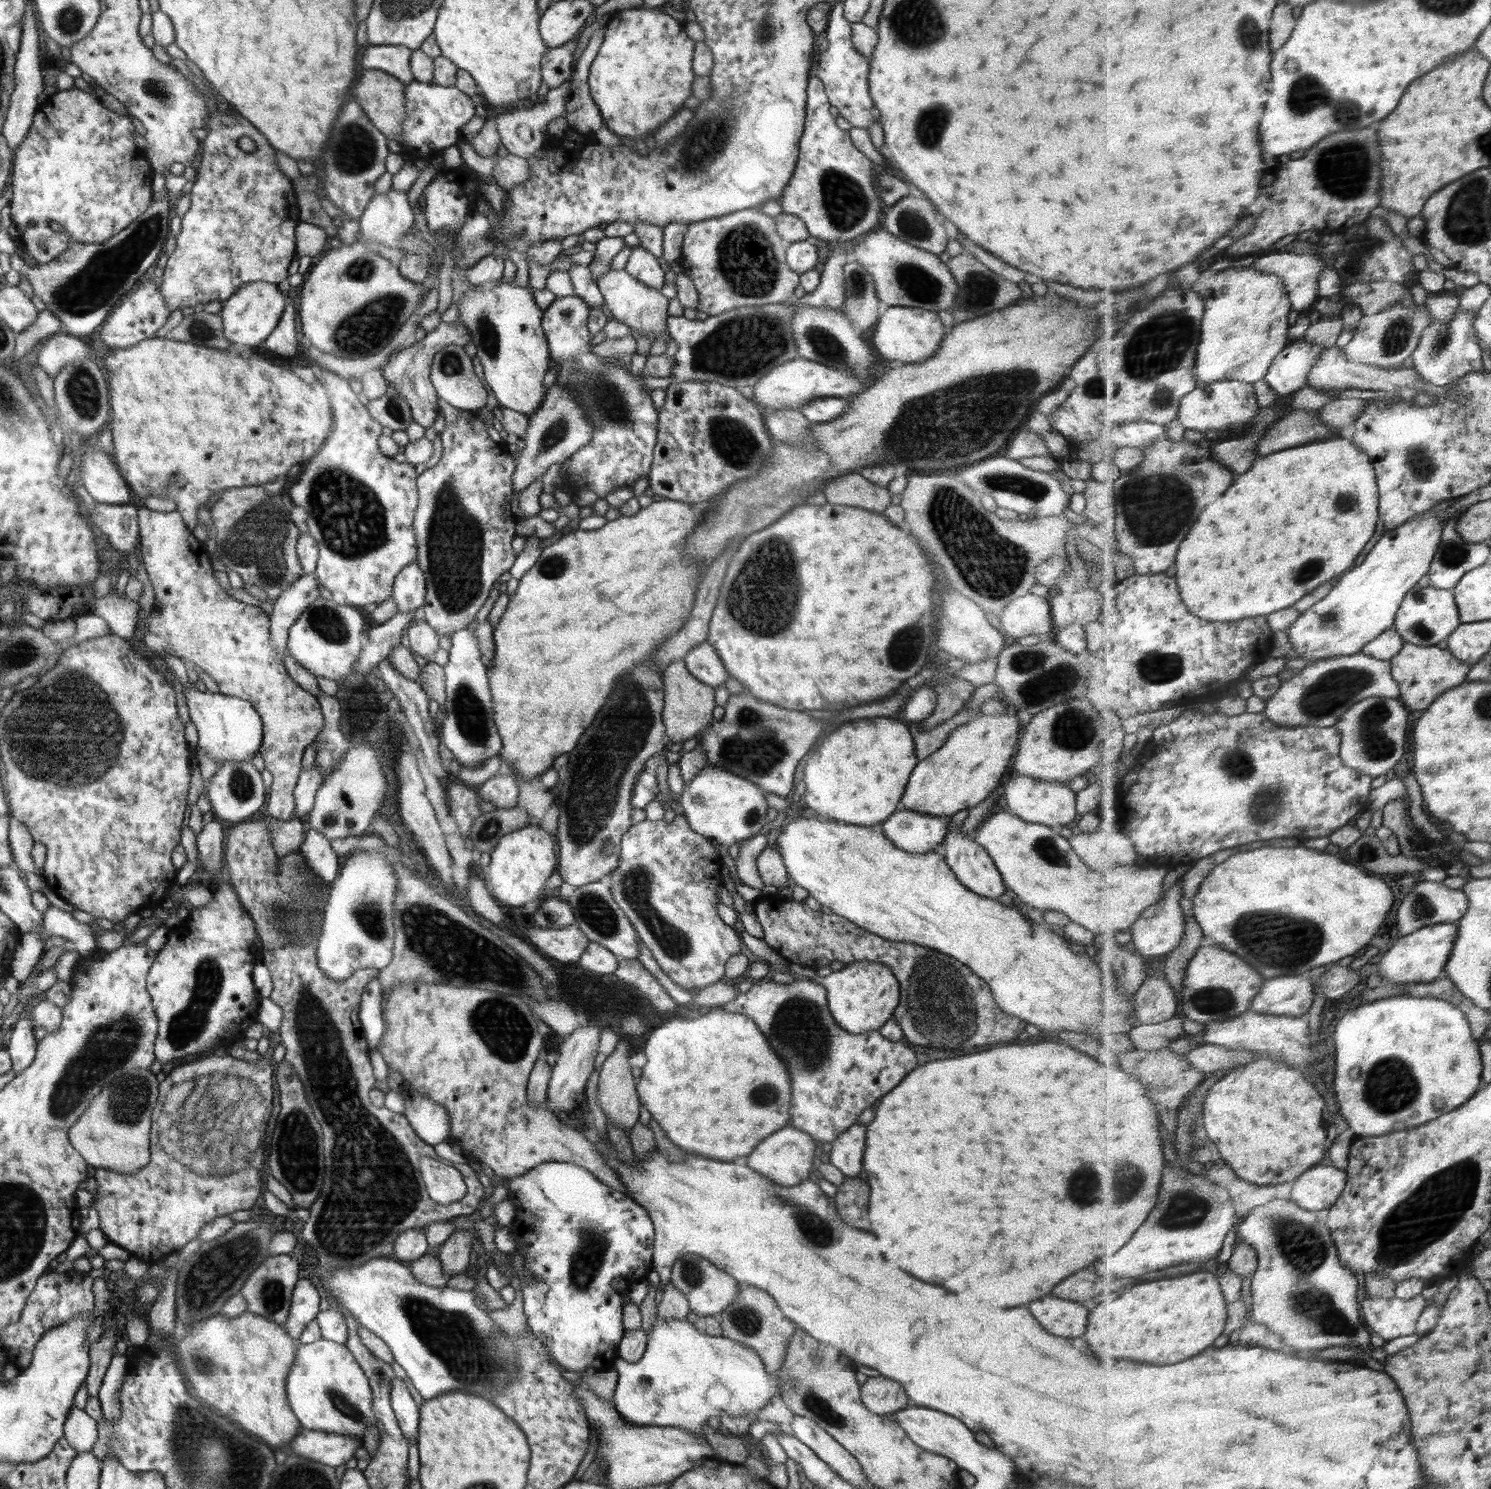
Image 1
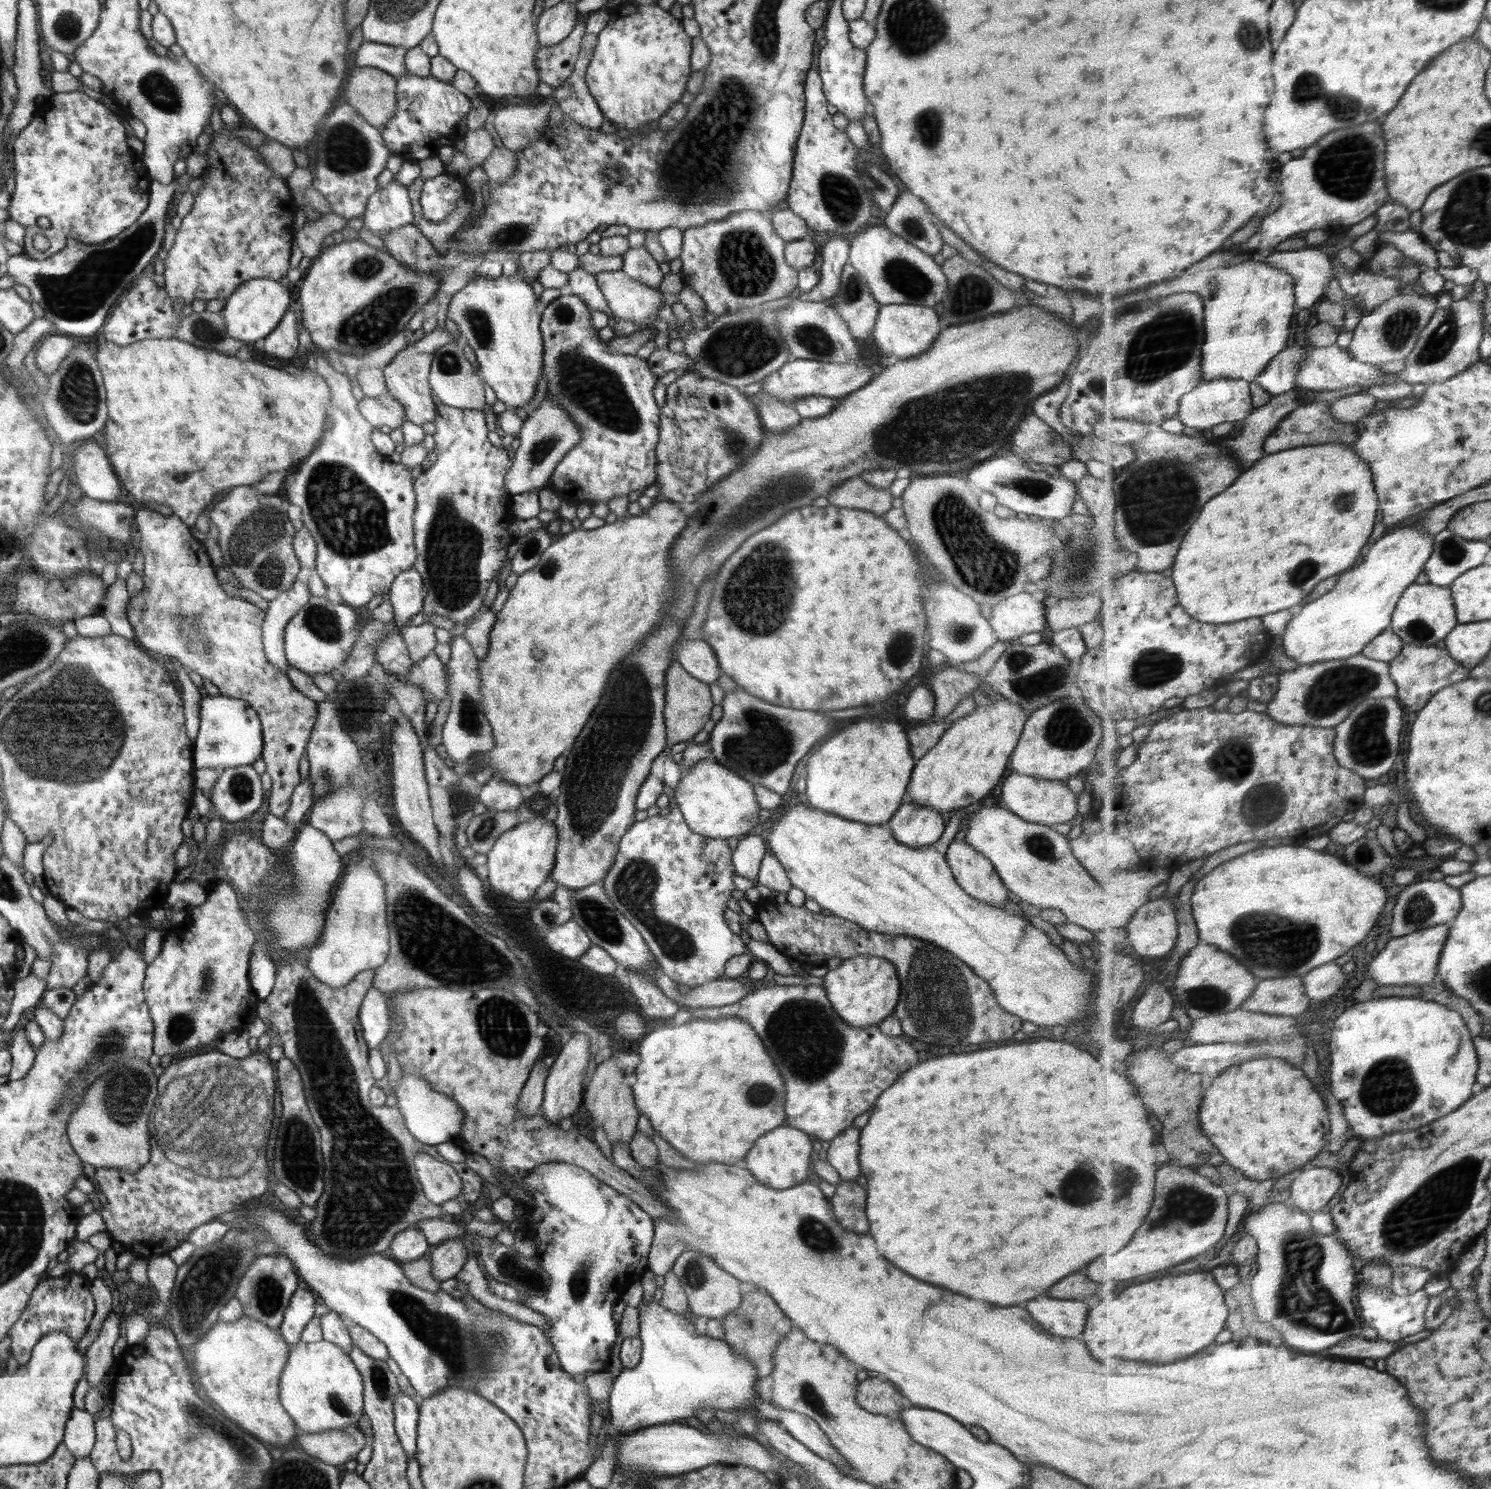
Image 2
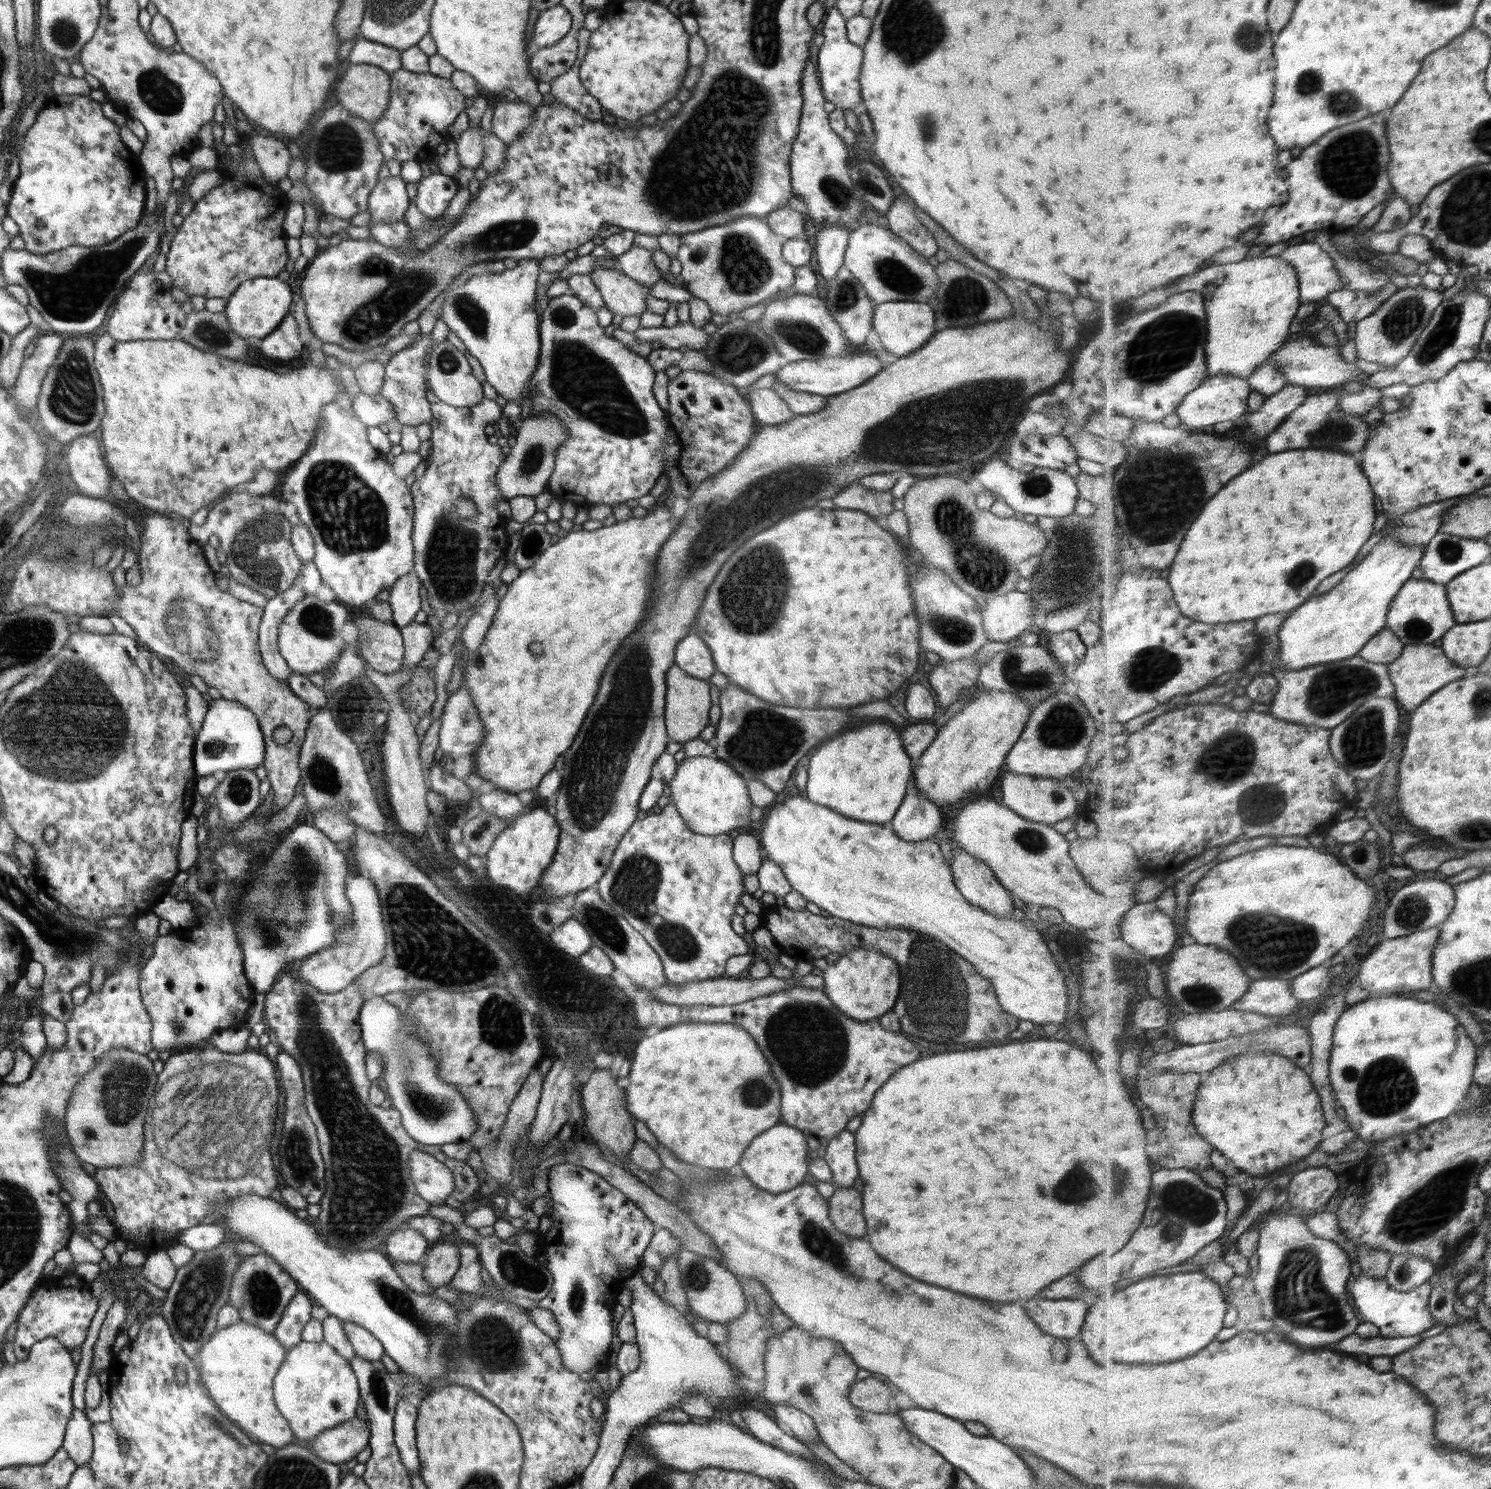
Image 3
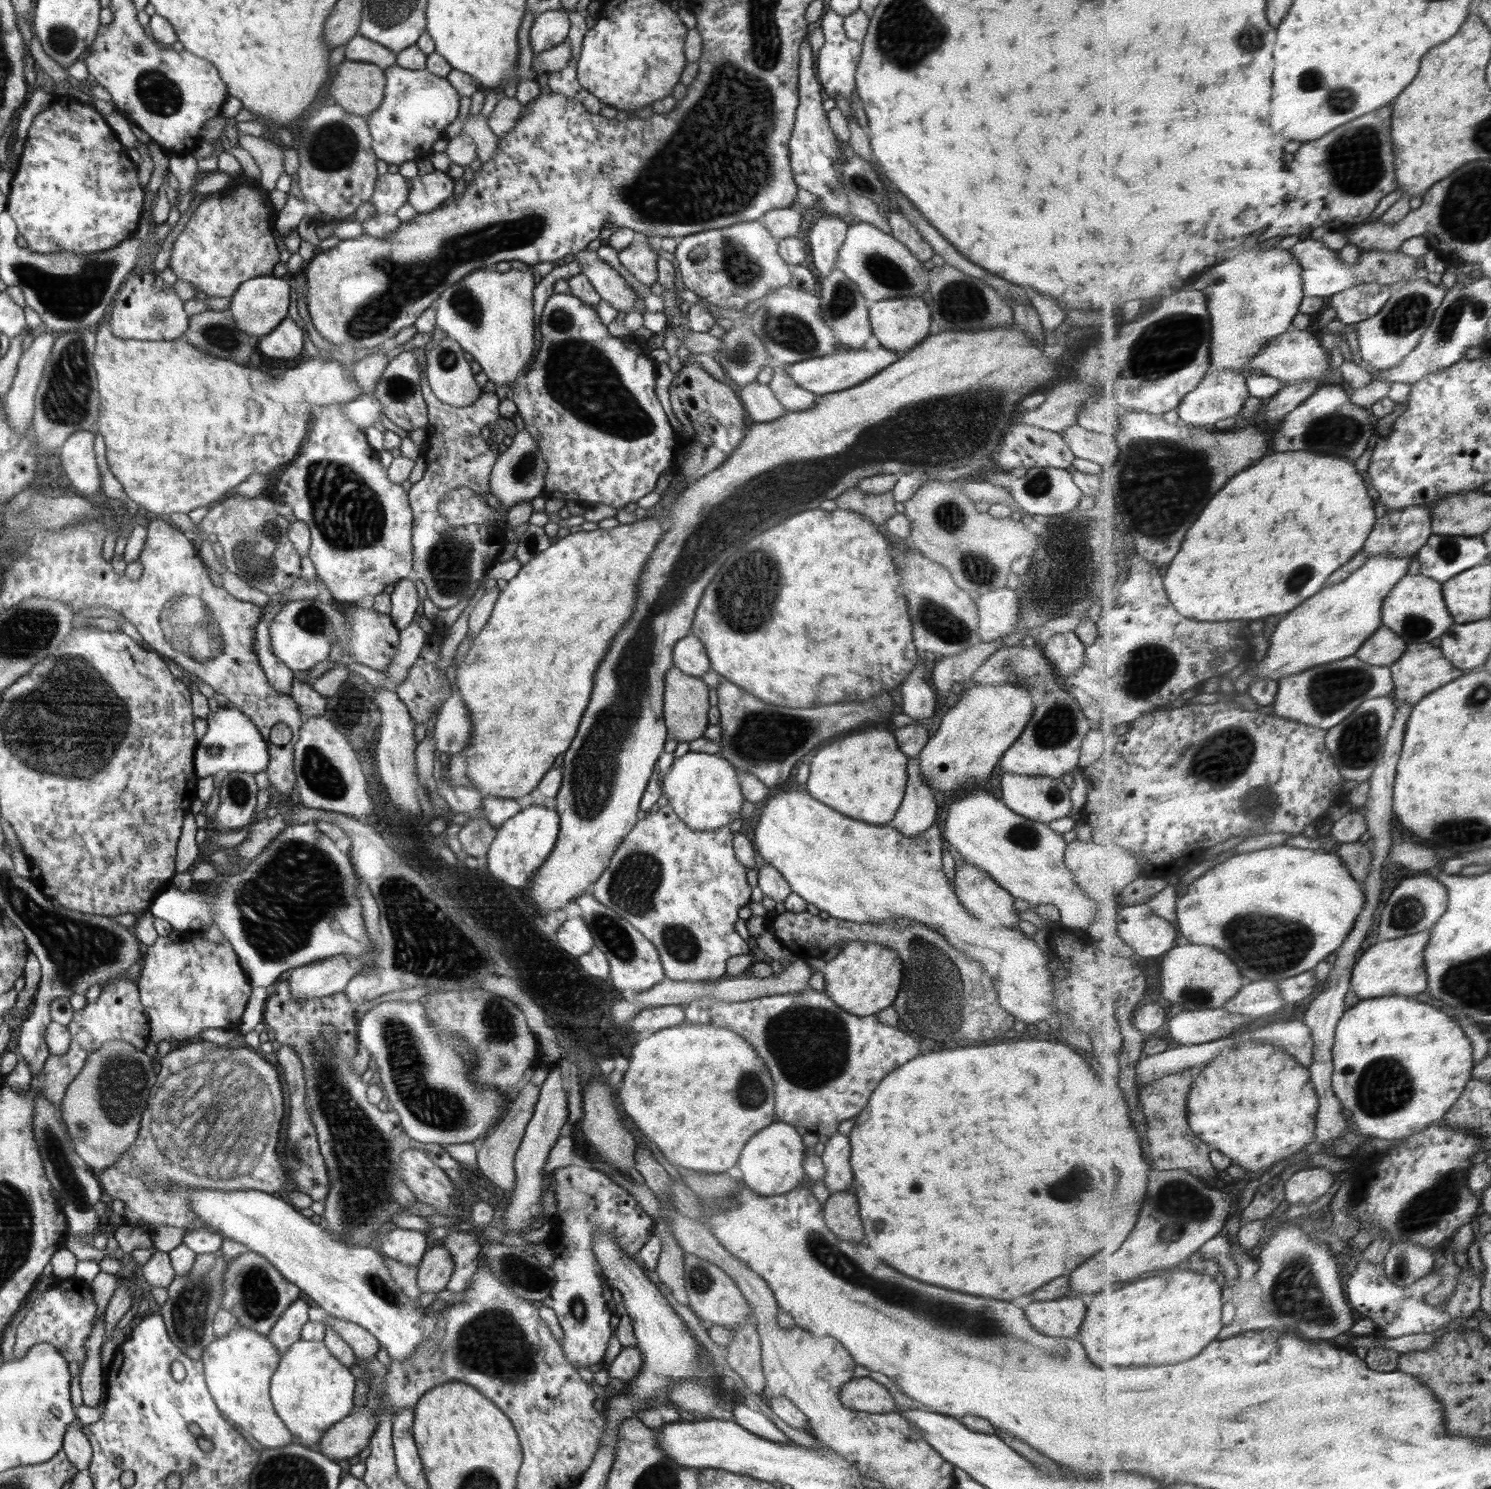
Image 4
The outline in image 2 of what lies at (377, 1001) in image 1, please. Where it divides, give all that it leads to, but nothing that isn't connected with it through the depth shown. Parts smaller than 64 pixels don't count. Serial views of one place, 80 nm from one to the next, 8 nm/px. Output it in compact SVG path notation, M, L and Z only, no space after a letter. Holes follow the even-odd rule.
M370 987L359 1010L359 1021L363 1038L368 1049L378 1049L386 1040L394 1022L390 1014L389 1002L378 988Z

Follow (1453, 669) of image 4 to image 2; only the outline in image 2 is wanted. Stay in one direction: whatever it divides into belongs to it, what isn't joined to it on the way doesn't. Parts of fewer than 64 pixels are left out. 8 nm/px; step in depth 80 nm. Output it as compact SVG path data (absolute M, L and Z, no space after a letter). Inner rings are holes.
M1406 644L1402 654L1391 662L1391 675L1399 684L1398 698L1403 707L1410 712L1420 712L1440 691L1470 679L1472 670L1468 666L1456 660L1447 647Z

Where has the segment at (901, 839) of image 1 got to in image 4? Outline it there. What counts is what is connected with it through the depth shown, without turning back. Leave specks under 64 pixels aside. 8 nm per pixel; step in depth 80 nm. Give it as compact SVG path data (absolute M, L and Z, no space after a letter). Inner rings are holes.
M909 758L907 763L908 782L905 788L903 801L896 811L895 817L887 822L888 826L902 832L906 837L914 837L926 832L935 822L938 816L938 806L934 801L934 789L930 788L920 774L920 765L917 759Z

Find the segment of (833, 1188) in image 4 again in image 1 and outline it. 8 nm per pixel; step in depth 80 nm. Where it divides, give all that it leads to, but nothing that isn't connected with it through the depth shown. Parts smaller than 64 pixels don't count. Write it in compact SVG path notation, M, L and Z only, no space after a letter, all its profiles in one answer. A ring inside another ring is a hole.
M861 1122L851 1124L832 1142L830 1163L846 1178L854 1178L862 1172L866 1126Z

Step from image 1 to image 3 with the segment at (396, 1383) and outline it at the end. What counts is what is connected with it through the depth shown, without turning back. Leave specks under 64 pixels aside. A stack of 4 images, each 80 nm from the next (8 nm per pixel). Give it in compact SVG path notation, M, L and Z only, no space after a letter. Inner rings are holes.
M398 1399L394 1415L394 1440L399 1450L400 1460L409 1472L421 1469L416 1442L417 1408L408 1399Z

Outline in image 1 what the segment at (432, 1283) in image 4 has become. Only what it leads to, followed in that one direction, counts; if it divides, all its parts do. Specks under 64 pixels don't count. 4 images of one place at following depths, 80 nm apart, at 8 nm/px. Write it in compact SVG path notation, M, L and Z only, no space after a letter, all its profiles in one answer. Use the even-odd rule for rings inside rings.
M469 1228L455 1230L439 1251L441 1267L446 1274L454 1276L469 1268L472 1234Z

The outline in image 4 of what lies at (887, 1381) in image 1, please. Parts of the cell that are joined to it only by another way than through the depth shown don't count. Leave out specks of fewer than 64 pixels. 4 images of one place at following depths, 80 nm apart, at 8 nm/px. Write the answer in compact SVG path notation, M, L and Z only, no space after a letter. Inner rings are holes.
M853 1377L839 1392L840 1402L850 1410L867 1413L895 1411L895 1398L882 1384L870 1377Z

